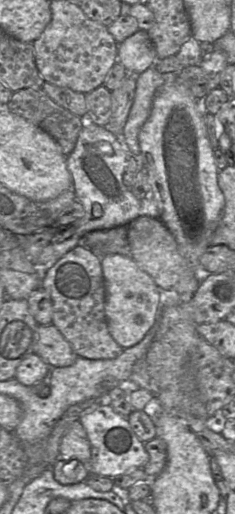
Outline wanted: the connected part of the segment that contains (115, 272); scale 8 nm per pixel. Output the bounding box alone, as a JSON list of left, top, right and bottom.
[101,254,161,349]

